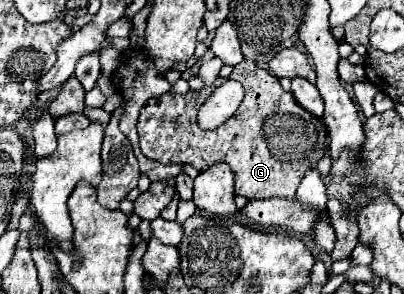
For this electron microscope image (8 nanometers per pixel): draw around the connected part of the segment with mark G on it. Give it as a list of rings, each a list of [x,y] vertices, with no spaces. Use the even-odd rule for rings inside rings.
[[[253,61],[235,65],[229,79],[243,85],[245,99],[233,117],[211,131],[199,127],[197,111],[215,87],[227,79],[219,77],[211,87],[189,91],[187,95],[161,95],[149,99],[141,109],[137,123],[143,155],[161,163],[191,163],[199,171],[205,171],[215,163],[227,163],[235,175],[237,195],[245,195],[247,199],[277,195],[293,201],[299,181],[309,169],[315,169],[319,159],[327,153],[325,141],[329,133],[325,121],[301,109],[293,93],[283,91],[279,79],[257,67]]]

